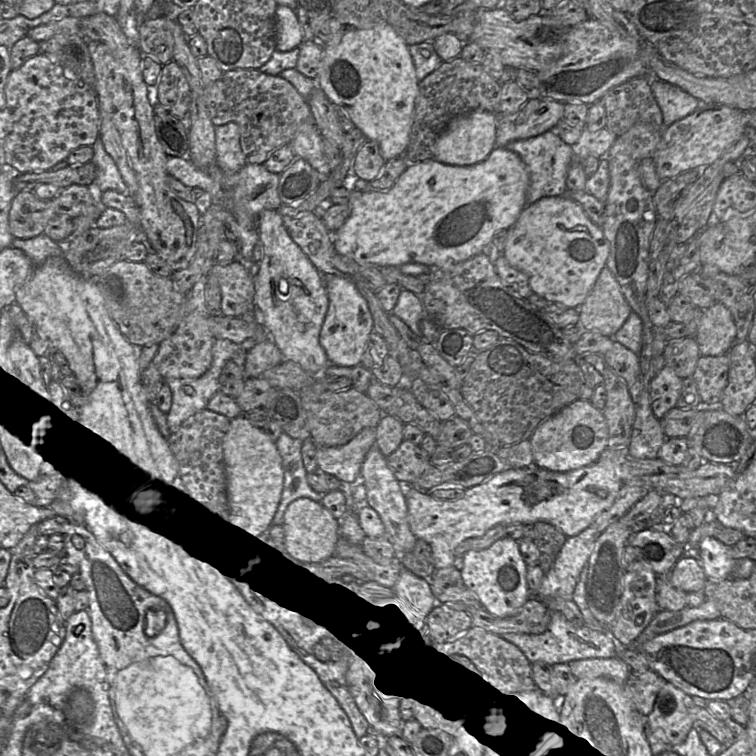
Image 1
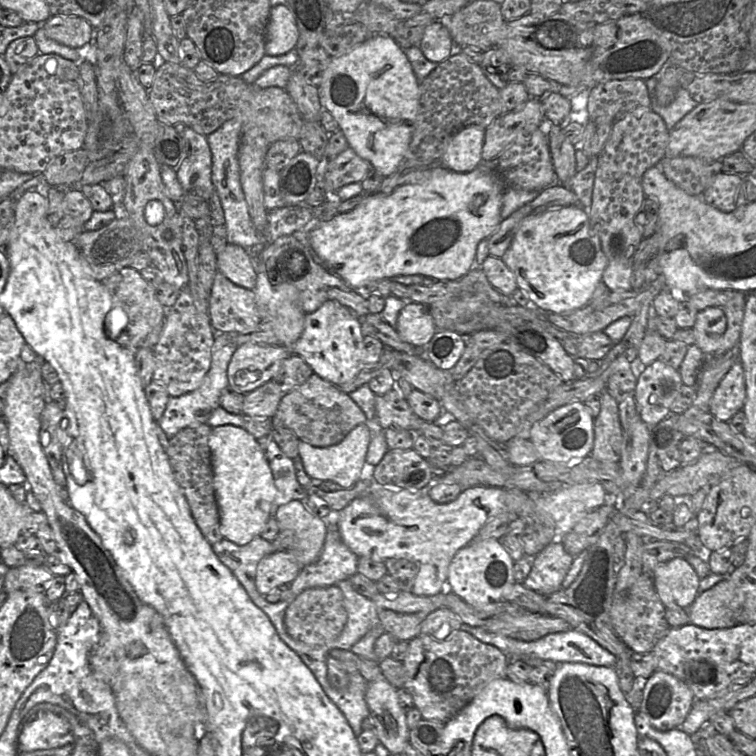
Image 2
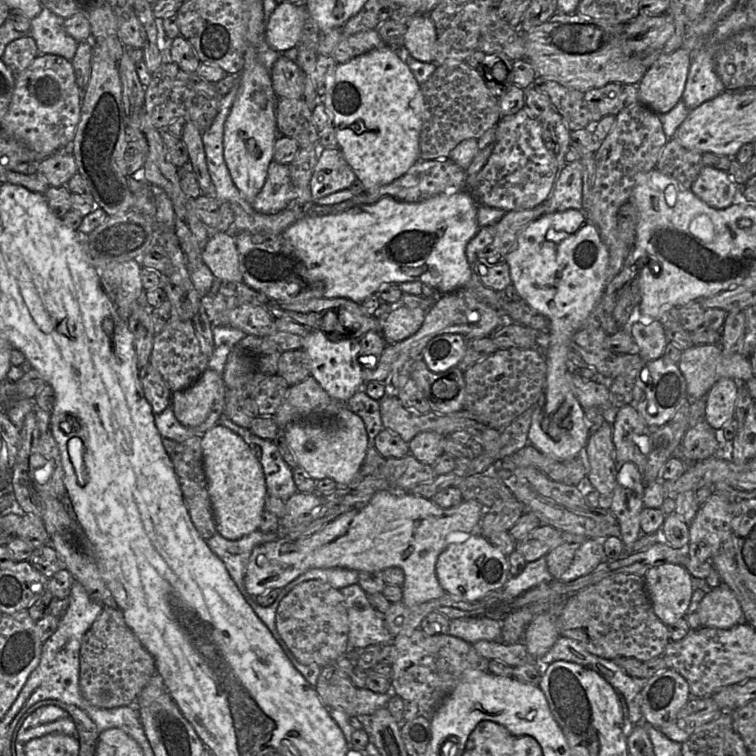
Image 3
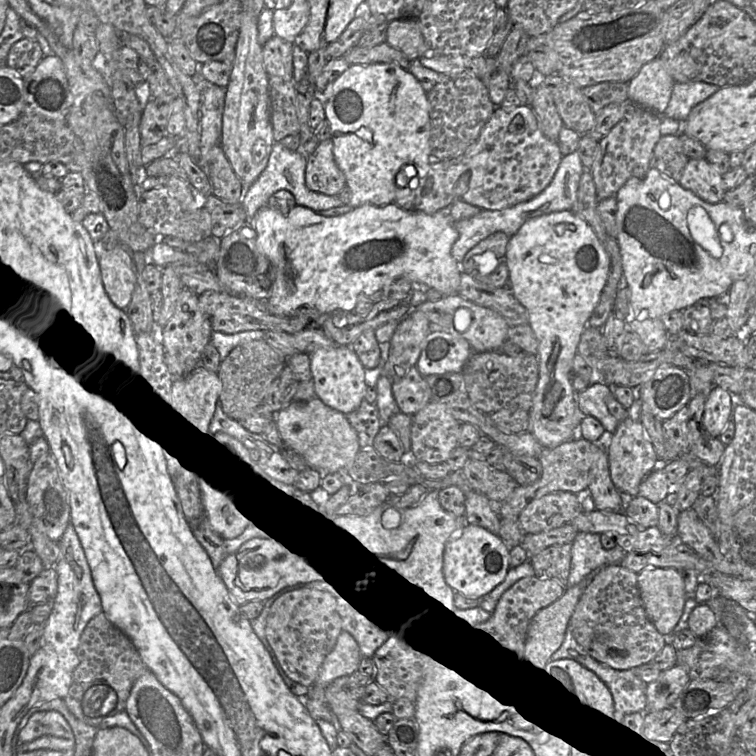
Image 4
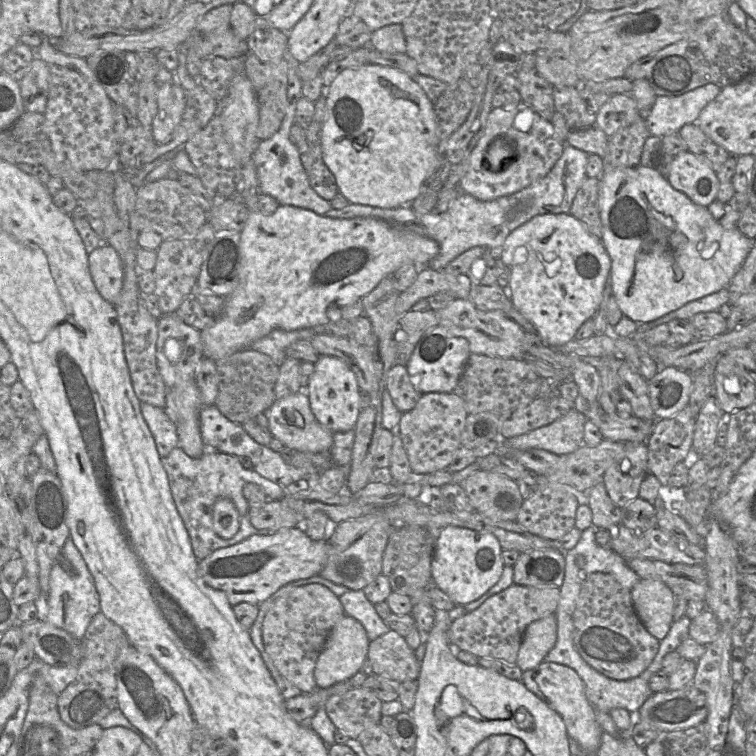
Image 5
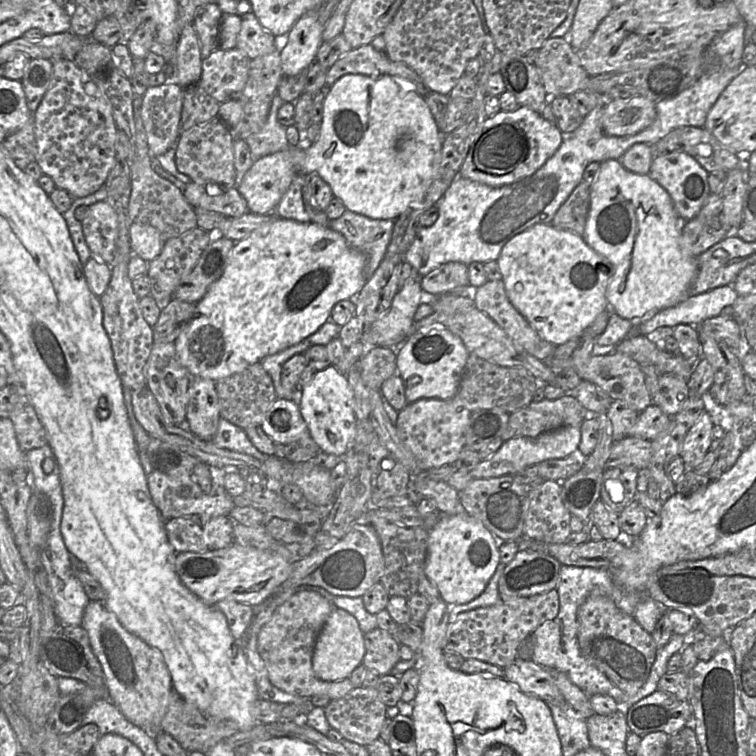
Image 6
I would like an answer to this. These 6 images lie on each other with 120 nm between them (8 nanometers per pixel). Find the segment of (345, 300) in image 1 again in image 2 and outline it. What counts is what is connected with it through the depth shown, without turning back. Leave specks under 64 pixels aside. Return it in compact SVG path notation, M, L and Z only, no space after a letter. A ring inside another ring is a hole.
M327 300L313 313L306 313L303 332L292 350L306 361L314 374L340 387L361 370L363 340L357 316L339 301Z

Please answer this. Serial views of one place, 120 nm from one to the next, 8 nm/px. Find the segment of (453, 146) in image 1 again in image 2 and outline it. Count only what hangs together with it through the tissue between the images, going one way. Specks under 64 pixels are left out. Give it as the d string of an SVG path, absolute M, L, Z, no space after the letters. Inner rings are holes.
M476 125L462 128L450 139L440 161L456 173L474 171L482 163L485 129Z

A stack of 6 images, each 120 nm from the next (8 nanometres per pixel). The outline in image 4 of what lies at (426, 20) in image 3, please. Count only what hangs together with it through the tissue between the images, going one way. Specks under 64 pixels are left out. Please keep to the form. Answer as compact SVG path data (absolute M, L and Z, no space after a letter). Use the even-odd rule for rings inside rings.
M418 19L390 21L386 29L385 42L400 50L410 61L418 60L424 52L424 39Z

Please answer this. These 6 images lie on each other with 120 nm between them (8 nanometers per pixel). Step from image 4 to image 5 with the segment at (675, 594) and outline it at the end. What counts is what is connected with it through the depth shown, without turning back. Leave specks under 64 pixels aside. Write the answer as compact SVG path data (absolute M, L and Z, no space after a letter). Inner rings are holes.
M639 579L631 589L631 600L649 633L662 640L674 622L676 597L671 589L660 580Z

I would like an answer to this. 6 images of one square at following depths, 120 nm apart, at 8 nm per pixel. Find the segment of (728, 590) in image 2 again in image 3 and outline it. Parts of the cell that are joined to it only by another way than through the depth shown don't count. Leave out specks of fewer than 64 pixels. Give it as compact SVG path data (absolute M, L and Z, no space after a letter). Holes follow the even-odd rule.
M723 582L705 593L696 611L702 627L729 629L746 621L736 596Z

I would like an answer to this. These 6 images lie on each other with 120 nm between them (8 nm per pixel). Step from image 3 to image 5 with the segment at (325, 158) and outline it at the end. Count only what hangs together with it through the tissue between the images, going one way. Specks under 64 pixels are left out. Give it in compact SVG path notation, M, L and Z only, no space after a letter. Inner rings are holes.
M313 145L307 153L300 153L303 167L313 190L331 201L339 192L335 176L323 161L322 148Z

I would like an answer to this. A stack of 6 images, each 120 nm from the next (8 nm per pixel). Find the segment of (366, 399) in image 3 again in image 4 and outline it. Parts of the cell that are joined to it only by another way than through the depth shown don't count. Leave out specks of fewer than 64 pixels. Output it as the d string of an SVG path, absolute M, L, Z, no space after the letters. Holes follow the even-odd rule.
M363 400L353 412L346 414L351 426L356 430L360 450L373 445L373 441L380 430L381 420L374 403Z

